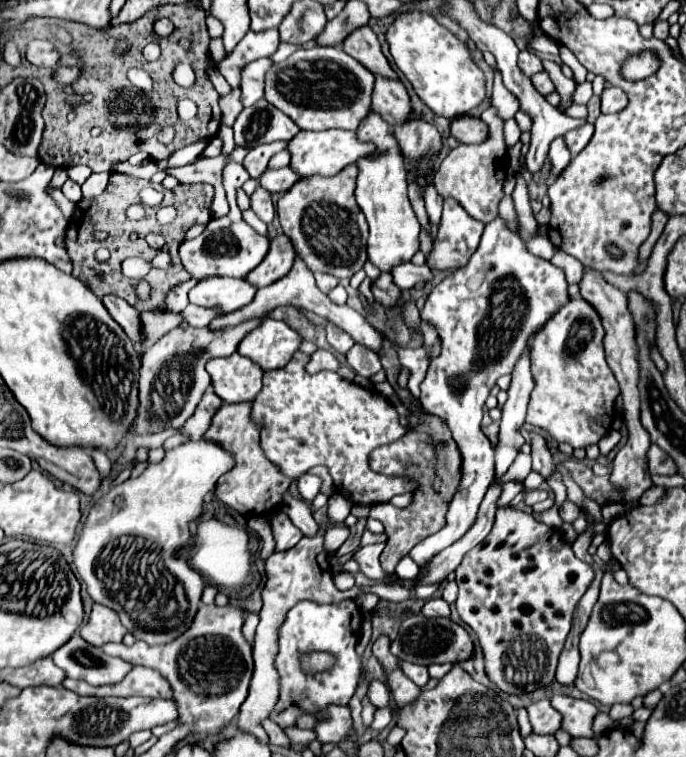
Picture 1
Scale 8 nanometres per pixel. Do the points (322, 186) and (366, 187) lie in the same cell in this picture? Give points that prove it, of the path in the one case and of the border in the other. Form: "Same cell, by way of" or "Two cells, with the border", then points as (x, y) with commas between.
Two cells, with the border (357, 164), (359, 173), (355, 186), (355, 200), (361, 212), (365, 215), (369, 227), (369, 237), (367, 240), (368, 261)

